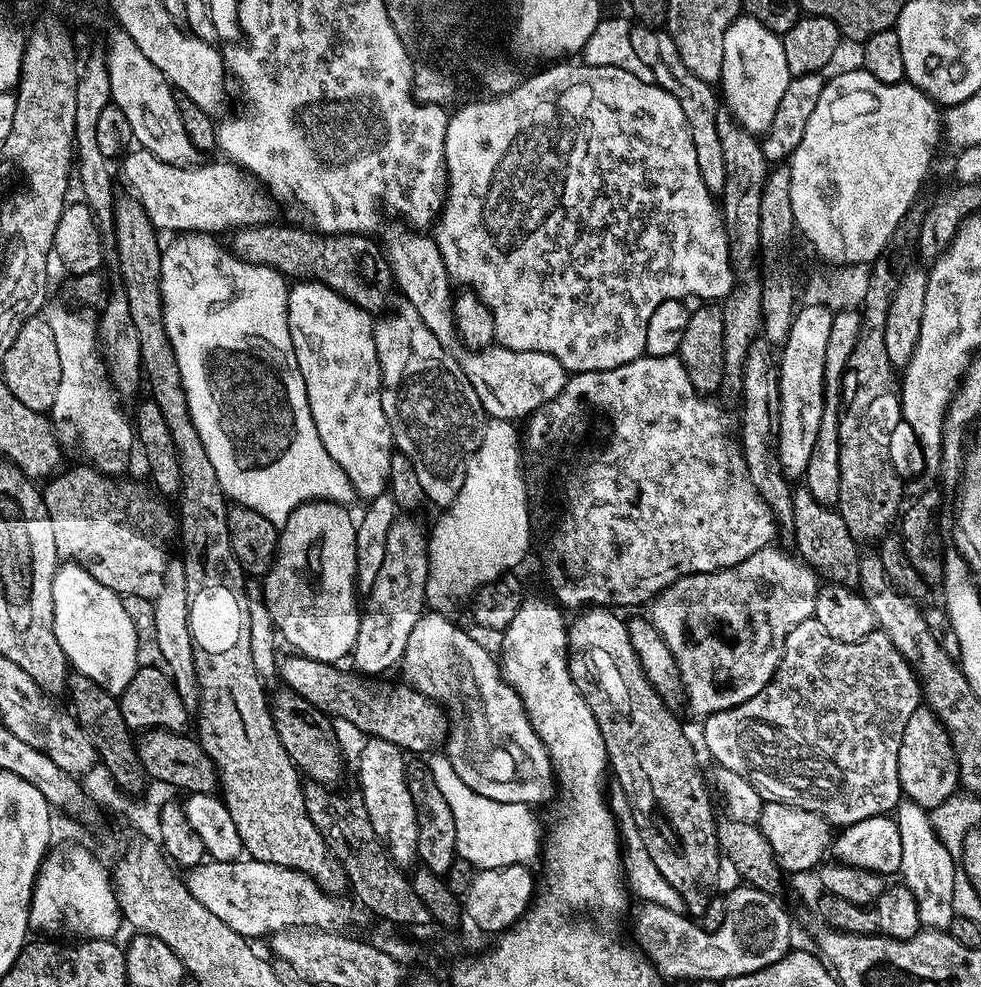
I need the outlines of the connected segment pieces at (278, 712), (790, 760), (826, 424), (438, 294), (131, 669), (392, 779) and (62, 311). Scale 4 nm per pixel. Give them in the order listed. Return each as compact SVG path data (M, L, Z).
M282 686L271 695L270 711L277 736L299 771L313 783L336 786L332 784L341 780L344 764L336 732L327 718L329 715L288 686Z
M811 618L798 622L798 626L794 626L788 636L785 637L782 643L780 664L777 666L772 680L760 693L755 694L749 701L742 702L732 709L722 710L702 720L704 744L708 747L709 754L717 760L715 763L719 767L732 770L734 773L744 776L745 779L753 784L757 791L773 801L793 804L795 808L806 810L806 802L810 798L808 792L812 792L812 784L806 782L806 780L816 780L812 776L852 776L854 778L854 788L852 786L850 788L844 786L844 798L842 798L844 804L848 804L848 792L856 792L856 804L852 804L854 806L854 810L852 810L854 816L852 818L883 816L891 813L902 799L900 779L898 778L898 754L904 746L910 714L914 714L914 710L918 710L921 706L922 685L919 675L915 667L898 650L898 646L894 646L894 642L890 640L885 632L874 631L865 640L857 644L838 642L838 638L830 638L830 634L826 634L826 630L822 630L822 626L818 626L818 622Z
M855 308L842 309L833 315L830 322L830 338L826 341L826 370L824 371L824 409L822 426L818 426L818 442L814 442L814 454L810 454L810 466L806 466L803 483L810 494L822 504L836 506L839 502L839 448L838 424L843 390L843 376L847 362L859 340L861 313Z
M428 234L416 235L420 236L404 236L401 240L392 240L388 248L386 244L388 265L392 271L395 287L404 295L403 299L418 310L422 322L430 326L430 332L434 334L434 338L438 338L438 342L442 342L444 348L459 349L460 335L456 332L456 322L452 317L453 281L449 277L435 239Z
M64 562L57 567L52 578L52 597L54 634L58 638L58 646L62 646L64 652L72 652L69 664L76 660L76 632L80 632L80 636L84 636L84 632L92 632L92 636L96 636L96 640L92 640L92 648L96 648L96 652L92 652L92 656L80 656L80 660L71 667L74 669L80 664L75 671L84 668L83 676L102 685L112 695L121 695L139 670L135 622L123 609L121 597L114 590L102 586L102 582L95 580L81 564L75 562Z
M369 737L360 752L358 780L360 795L366 806L367 816L374 828L375 836L386 848L388 856L402 870L417 861L418 820L414 802L410 797L407 761L401 748L384 739Z
M56 308L47 313L46 319L54 332L61 362L61 382L57 400L50 416L53 421L68 420L70 427L80 439L80 448L91 467L107 474L120 474L128 468L134 448L134 428L120 409L122 403L112 379L108 363L101 351L97 337L97 321L83 316L83 311L71 312L68 308Z

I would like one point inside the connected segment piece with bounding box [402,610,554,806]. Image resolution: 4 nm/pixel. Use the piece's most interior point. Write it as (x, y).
(498, 753)

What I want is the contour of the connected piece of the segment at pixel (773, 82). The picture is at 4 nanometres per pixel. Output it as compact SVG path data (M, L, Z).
M737 16L726 30L726 38L722 42L722 74L718 81L719 87L724 87L722 98L728 102L726 108L732 117L747 132L767 133L768 127L774 122L778 102L782 102L782 94L786 94L786 86L792 78L786 66L783 39L777 33L766 30L766 26L762 26L762 22L753 16Z

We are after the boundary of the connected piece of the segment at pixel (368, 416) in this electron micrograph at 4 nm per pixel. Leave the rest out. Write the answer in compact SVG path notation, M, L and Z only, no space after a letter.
M317 282L296 283L293 283L288 289L288 325L290 326L288 341L290 343L291 352L298 358L296 369L302 370L301 378L304 379L304 398L310 402L312 424L318 426L318 438L320 439L320 445L326 446L326 454L330 458L334 458L334 462L338 466L342 466L344 475L350 478L353 493L355 493L359 499L361 496L361 501L367 502L373 500L374 498L378 498L378 494L382 494L389 487L390 462L394 451L392 431L386 422L386 414L382 410L380 363L378 362L378 350L376 349L376 333L374 331L373 317L369 315L369 313L363 312L358 306L351 304L346 297L339 296L330 286Z

